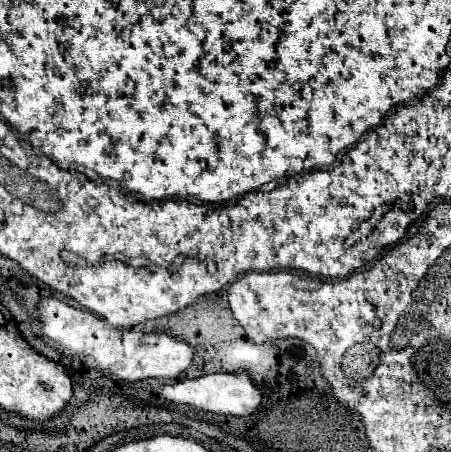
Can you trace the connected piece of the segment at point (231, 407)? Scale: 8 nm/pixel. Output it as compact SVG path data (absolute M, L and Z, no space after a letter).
M246 371L240 373L214 373L214 375L202 375L198 379L186 379L178 381L176 385L164 385L160 391L168 401L174 403L184 403L184 405L194 405L202 411L210 413L220 413L220 415L250 415L256 411L256 407L262 401L262 393L254 387Z

